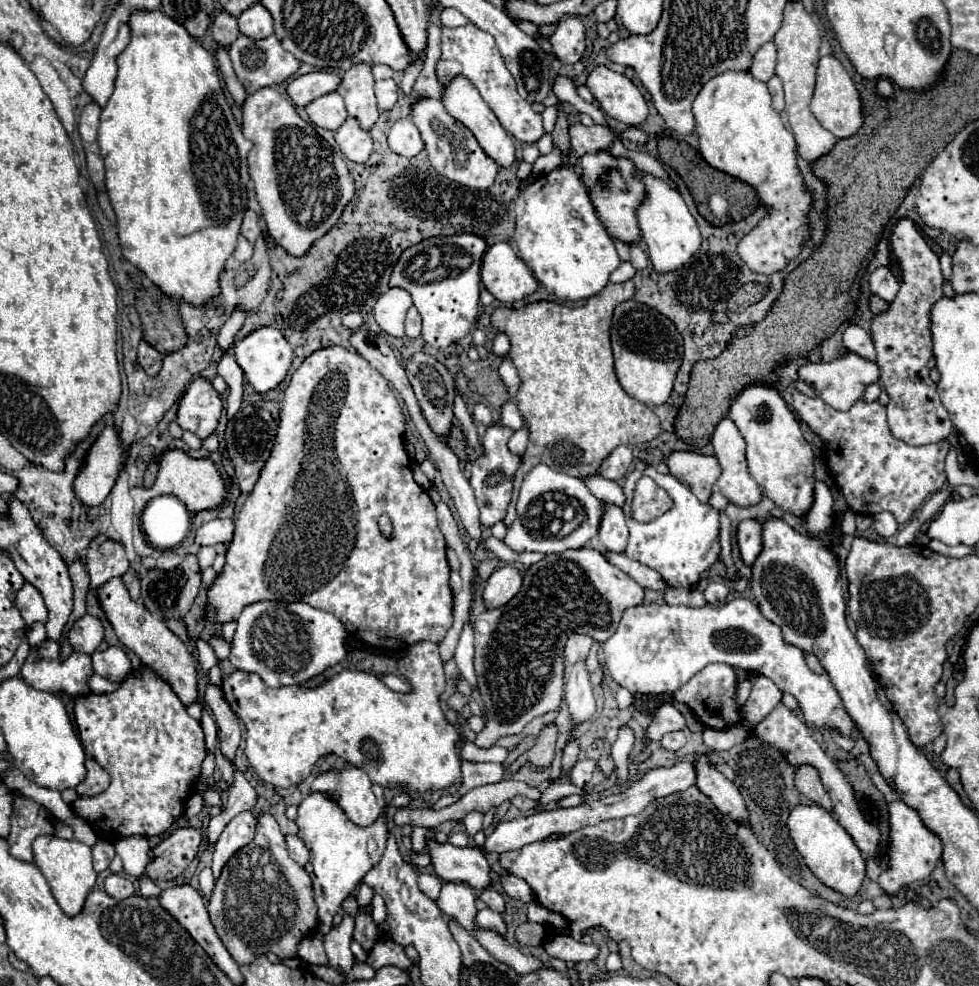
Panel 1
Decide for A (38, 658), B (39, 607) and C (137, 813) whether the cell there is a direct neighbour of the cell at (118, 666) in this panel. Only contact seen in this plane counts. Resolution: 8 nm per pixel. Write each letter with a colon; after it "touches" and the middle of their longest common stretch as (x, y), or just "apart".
A: touches (91, 664)
B: apart
C: touches (126, 675)

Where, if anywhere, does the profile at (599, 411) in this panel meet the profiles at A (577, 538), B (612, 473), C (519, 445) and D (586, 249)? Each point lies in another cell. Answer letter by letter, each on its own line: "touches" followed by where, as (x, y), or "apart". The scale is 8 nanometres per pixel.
A: touches (554, 469)
B: touches (610, 453)
C: touches (527, 441)
D: touches (599, 292)

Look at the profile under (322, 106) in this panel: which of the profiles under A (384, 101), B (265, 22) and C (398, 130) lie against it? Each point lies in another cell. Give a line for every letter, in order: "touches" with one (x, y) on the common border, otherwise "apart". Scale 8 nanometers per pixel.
A: apart
B: apart
C: apart

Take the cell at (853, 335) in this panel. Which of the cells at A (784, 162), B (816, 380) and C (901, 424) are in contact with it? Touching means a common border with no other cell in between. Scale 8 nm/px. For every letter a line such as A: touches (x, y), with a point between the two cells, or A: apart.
A: apart
B: touches (861, 356)
C: touches (874, 346)

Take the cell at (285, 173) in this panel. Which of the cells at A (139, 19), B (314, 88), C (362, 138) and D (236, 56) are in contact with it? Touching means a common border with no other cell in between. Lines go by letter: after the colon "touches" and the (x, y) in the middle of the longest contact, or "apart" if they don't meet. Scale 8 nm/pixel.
A: touches (248, 153)
B: touches (289, 99)
C: touches (342, 155)
D: touches (260, 88)

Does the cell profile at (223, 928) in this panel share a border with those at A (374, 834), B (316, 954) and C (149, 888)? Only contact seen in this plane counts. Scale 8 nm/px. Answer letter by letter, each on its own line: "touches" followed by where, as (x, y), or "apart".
A: touches (313, 896)
B: touches (301, 940)
C: apart

